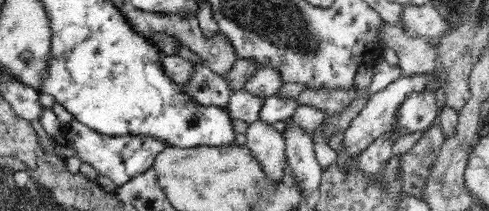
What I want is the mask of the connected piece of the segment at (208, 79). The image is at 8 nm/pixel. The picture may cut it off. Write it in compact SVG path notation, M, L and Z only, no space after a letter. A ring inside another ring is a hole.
M206 64L203 66L195 65L195 67L196 73L194 73L194 77L190 79L190 83L188 83L188 85L180 85L182 86L182 90L190 94L198 104L205 106L212 105L227 109L228 101L233 92L233 90L230 89L228 82L221 78L221 74L214 73Z

